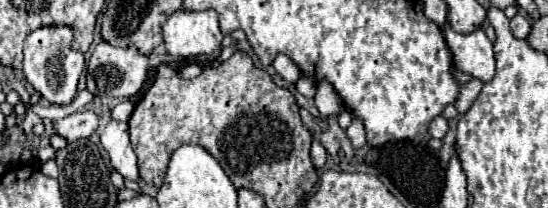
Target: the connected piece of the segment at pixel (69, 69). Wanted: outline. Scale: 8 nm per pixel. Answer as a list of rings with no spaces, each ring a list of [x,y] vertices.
[[[46,26],[34,30],[24,42],[24,76],[36,92],[52,104],[70,104],[76,96],[78,78],[84,70],[84,54],[72,48],[72,30],[66,26]]]

